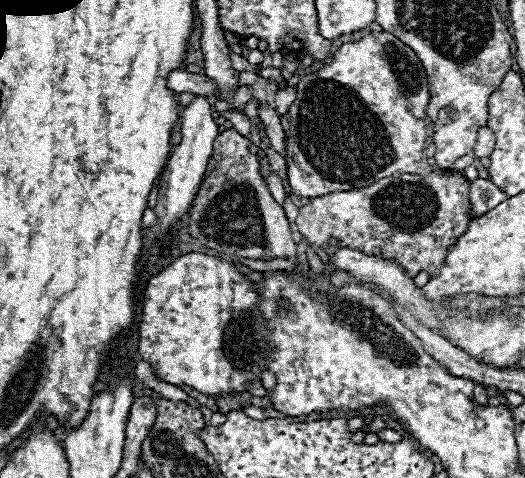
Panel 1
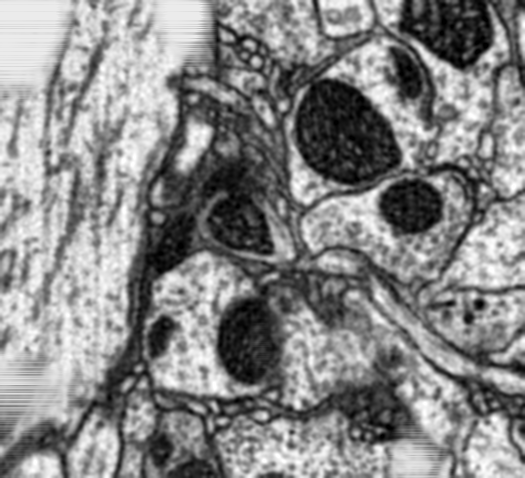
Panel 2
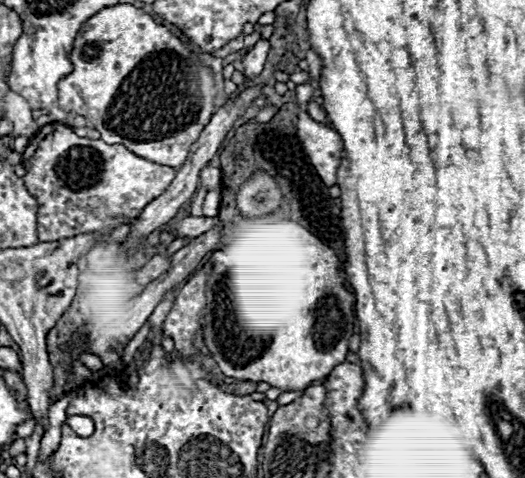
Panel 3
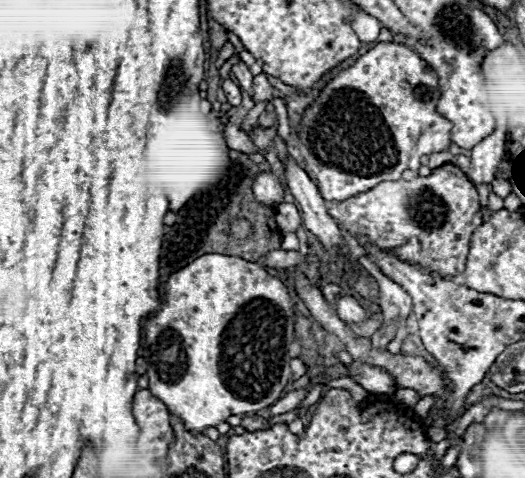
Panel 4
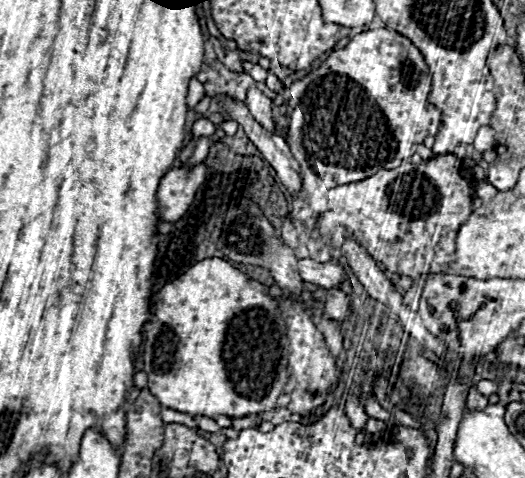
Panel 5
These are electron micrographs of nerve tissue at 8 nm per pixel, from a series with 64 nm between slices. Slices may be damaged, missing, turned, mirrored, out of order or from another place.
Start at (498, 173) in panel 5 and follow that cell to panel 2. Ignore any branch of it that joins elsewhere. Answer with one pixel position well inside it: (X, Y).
(521, 142)

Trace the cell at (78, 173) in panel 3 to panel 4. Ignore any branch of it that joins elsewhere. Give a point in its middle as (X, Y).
(427, 223)

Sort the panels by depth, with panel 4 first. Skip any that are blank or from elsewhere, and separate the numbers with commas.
4, 3, 5, 2, 1

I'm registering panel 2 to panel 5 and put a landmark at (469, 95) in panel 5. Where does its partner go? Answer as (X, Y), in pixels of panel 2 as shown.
(472, 105)

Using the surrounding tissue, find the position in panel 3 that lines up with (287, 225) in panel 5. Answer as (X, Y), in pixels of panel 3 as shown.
(217, 183)

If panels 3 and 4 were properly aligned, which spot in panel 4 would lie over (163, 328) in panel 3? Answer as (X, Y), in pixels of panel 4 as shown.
(330, 363)

